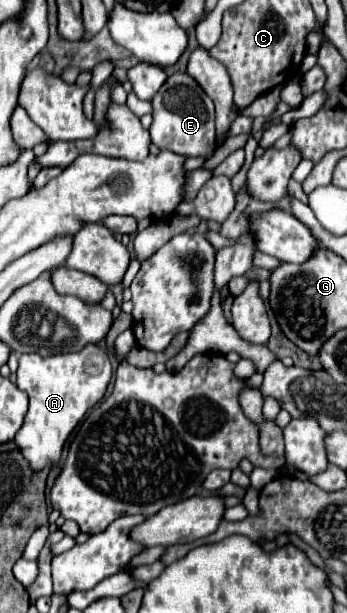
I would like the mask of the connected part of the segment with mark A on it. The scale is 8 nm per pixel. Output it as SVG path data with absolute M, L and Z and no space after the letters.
M86 345L78 353L58 353L50 357L42 357L38 353L32 355L20 355L18 365L18 387L28 393L28 413L24 417L22 427L16 433L16 445L24 451L24 457L30 461L32 469L42 469L46 465L56 465L64 447L64 441L72 433L72 429L78 425L78 421L86 415L90 407L94 407L106 393L106 387L112 377L112 367L106 351L98 345Z

